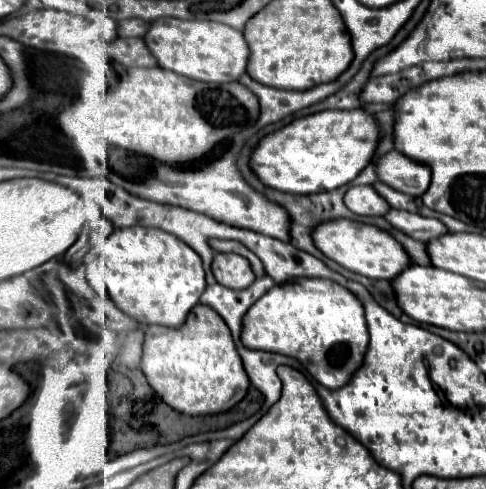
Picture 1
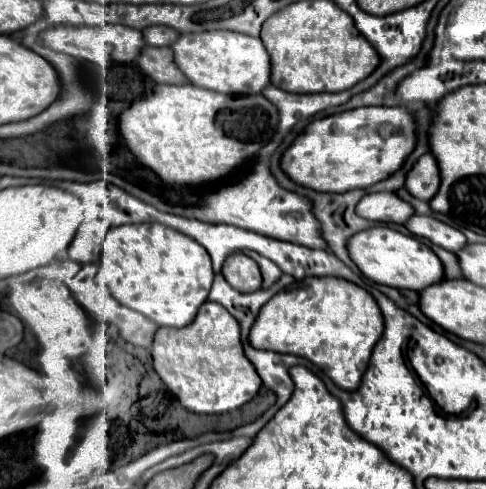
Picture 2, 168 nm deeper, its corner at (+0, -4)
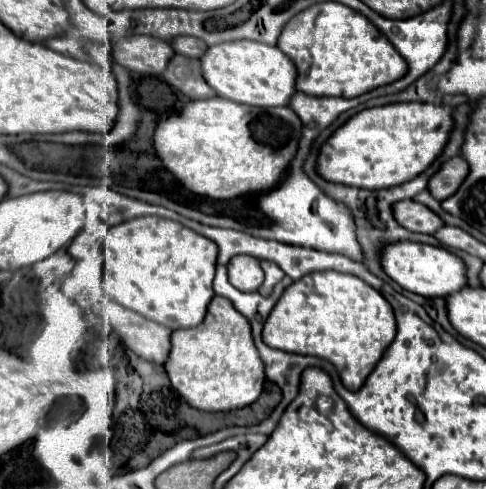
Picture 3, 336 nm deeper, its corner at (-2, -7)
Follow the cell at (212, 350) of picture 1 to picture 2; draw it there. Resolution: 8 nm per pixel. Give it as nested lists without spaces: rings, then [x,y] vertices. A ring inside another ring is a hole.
[[[204,302],[192,324],[184,328],[158,328],[152,340],[152,366],[164,386],[180,400],[180,404],[196,414],[222,414],[244,406],[260,388],[260,378],[252,366],[252,362],[244,356],[240,344],[240,328],[238,322],[216,302]]]

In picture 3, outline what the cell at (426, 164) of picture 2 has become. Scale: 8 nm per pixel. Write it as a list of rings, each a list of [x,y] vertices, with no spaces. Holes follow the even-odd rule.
[[[454,157],[450,161],[446,161],[440,171],[430,179],[428,183],[428,191],[438,199],[444,201],[450,195],[454,195],[458,191],[458,187],[464,183],[468,175],[468,163],[462,157]]]

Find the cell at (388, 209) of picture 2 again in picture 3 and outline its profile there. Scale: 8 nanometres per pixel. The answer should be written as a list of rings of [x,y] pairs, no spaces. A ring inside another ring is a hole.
[[[412,199],[398,201],[394,205],[394,217],[402,227],[414,233],[434,235],[440,227],[444,227],[444,221],[434,211],[430,211],[426,205],[416,203]]]

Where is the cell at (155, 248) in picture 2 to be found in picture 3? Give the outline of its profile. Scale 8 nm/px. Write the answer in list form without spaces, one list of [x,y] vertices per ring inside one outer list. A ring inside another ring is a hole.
[[[136,217],[130,221],[122,221],[108,229],[104,239],[104,291],[122,307],[132,309],[146,319],[162,323],[164,327],[182,329],[182,327],[196,327],[202,323],[208,303],[214,297],[212,279],[216,267],[218,245],[204,235],[184,227],[178,221],[164,219],[164,217]]]

